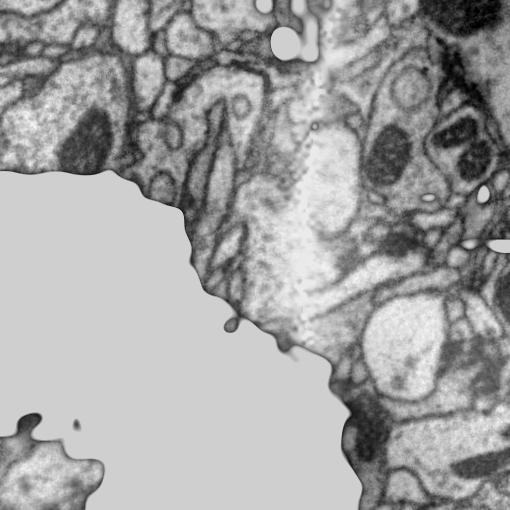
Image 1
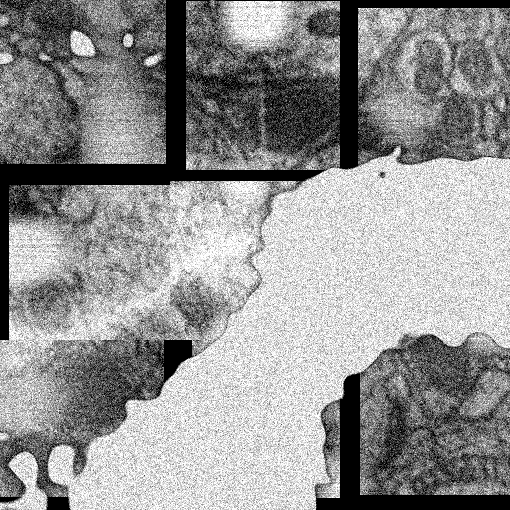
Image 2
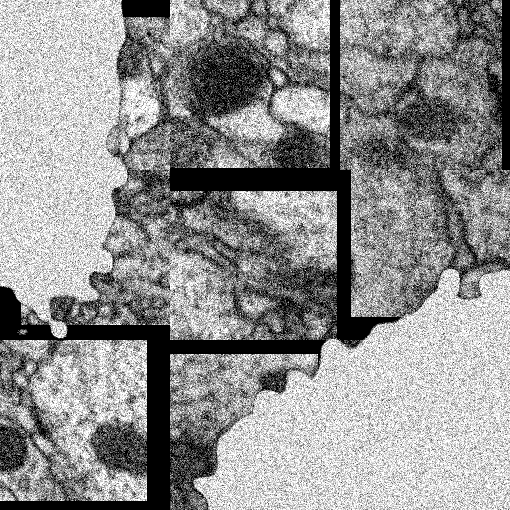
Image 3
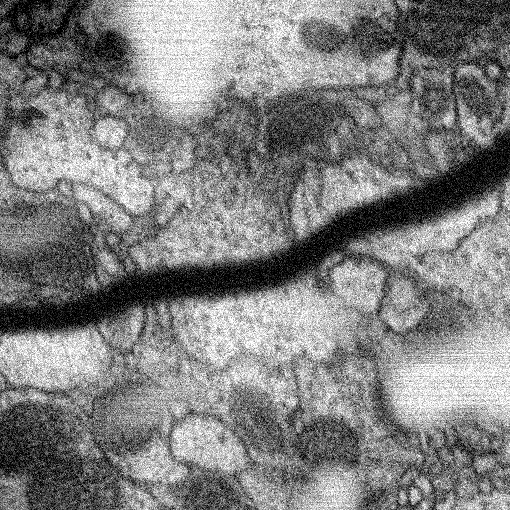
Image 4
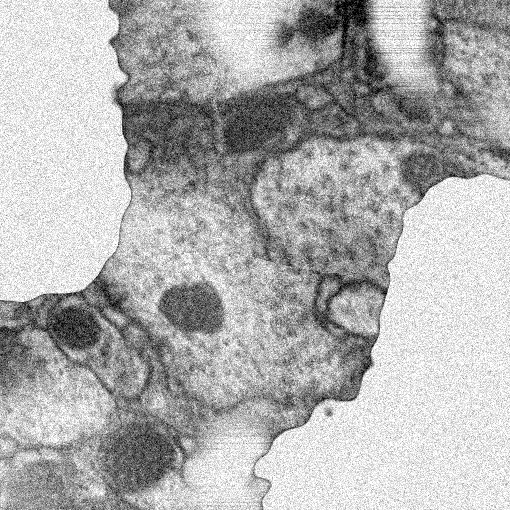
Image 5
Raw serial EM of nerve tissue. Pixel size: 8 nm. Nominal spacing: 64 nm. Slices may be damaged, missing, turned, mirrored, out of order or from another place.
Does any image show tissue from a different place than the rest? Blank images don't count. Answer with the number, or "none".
1

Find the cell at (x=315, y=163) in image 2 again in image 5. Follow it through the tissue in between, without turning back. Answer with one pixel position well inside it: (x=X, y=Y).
(x=383, y=216)

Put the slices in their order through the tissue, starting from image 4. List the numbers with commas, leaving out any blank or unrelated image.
4, 5, 3, 2

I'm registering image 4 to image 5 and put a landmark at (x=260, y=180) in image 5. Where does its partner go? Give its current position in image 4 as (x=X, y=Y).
(x=300, y=193)

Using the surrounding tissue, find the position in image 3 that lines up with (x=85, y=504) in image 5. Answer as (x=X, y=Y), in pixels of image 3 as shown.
(x=170, y=122)

